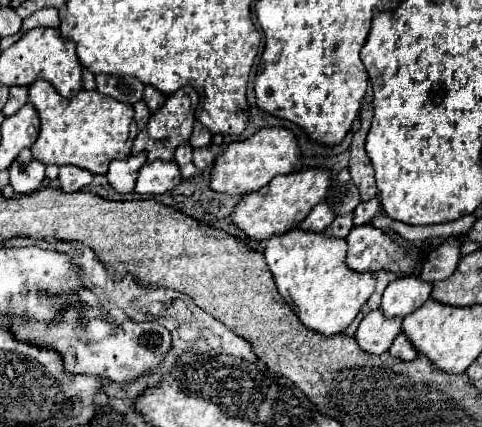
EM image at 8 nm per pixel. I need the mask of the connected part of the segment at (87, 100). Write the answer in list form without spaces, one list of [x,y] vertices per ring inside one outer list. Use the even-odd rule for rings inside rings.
[[[41,79],[29,87],[29,103],[37,109],[41,119],[41,131],[31,147],[31,153],[45,165],[77,165],[91,173],[107,173],[113,159],[125,159],[131,153],[131,143],[137,131],[131,129],[133,107],[127,103],[87,89],[81,89],[75,97],[65,99]]]

